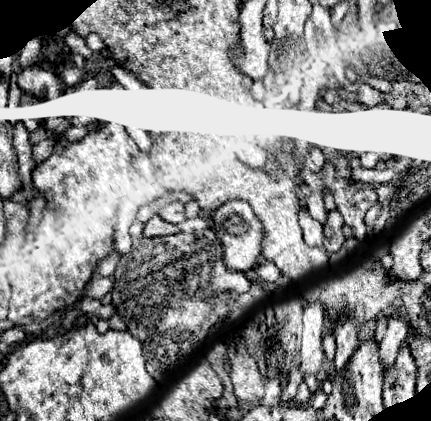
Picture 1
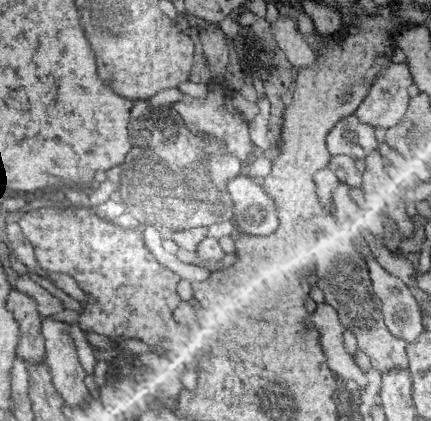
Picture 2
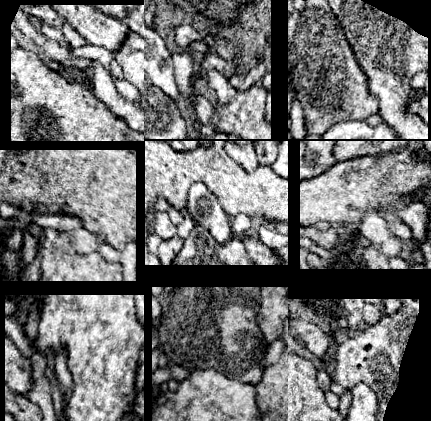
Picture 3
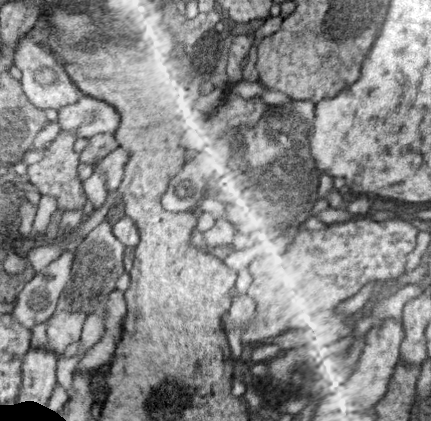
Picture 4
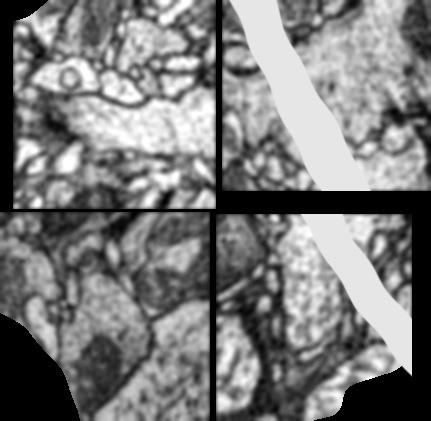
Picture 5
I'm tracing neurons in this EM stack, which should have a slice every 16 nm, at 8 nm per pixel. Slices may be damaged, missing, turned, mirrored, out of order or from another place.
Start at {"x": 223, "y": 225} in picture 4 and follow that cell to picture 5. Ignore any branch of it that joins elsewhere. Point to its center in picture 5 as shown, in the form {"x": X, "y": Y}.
{"x": 275, "y": 171}

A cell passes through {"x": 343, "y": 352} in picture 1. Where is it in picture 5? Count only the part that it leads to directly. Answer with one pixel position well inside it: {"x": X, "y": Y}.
{"x": 28, "y": 146}

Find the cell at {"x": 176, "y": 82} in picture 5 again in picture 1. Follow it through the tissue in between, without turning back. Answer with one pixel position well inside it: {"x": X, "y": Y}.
{"x": 313, "y": 233}

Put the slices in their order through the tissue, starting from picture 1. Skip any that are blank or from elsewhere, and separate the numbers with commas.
1, 2, 3, 4, 5

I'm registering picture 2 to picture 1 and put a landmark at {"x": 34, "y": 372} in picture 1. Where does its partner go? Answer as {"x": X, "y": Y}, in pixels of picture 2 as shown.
{"x": 17, "y": 163}

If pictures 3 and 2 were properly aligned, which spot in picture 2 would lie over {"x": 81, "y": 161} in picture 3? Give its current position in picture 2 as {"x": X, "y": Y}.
{"x": 272, "y": 333}

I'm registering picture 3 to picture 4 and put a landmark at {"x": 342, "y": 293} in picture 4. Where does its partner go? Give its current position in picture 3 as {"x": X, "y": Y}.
{"x": 76, "y": 354}

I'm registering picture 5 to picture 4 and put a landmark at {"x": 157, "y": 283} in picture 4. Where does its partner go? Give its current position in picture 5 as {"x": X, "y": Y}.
{"x": 330, "y": 56}

